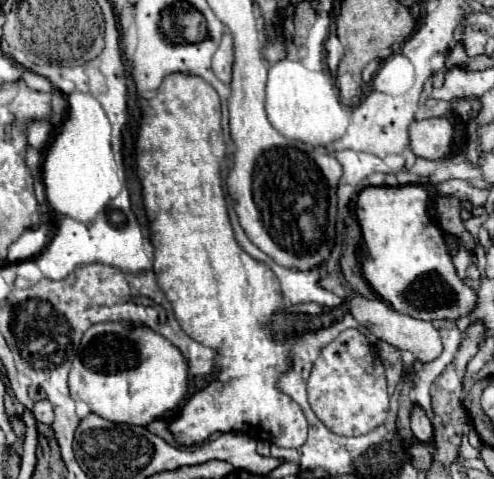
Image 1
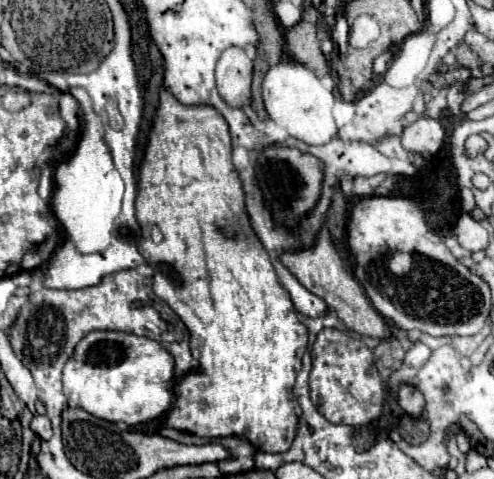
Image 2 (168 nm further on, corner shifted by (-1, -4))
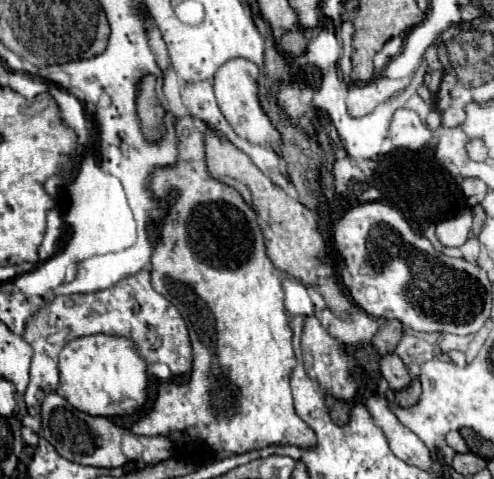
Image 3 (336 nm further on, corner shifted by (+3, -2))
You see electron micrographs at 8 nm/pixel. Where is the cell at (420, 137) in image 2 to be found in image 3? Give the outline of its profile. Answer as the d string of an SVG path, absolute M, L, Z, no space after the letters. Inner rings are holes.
M398 109L390 123L390 141L398 149L420 151L432 137L432 129L410 109Z

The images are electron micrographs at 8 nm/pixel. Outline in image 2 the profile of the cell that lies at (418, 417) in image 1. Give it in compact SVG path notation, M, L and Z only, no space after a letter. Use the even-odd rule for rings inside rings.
M402 383L398 387L398 403L412 417L420 417L422 411L424 411L424 397L422 397L422 393L410 383Z

